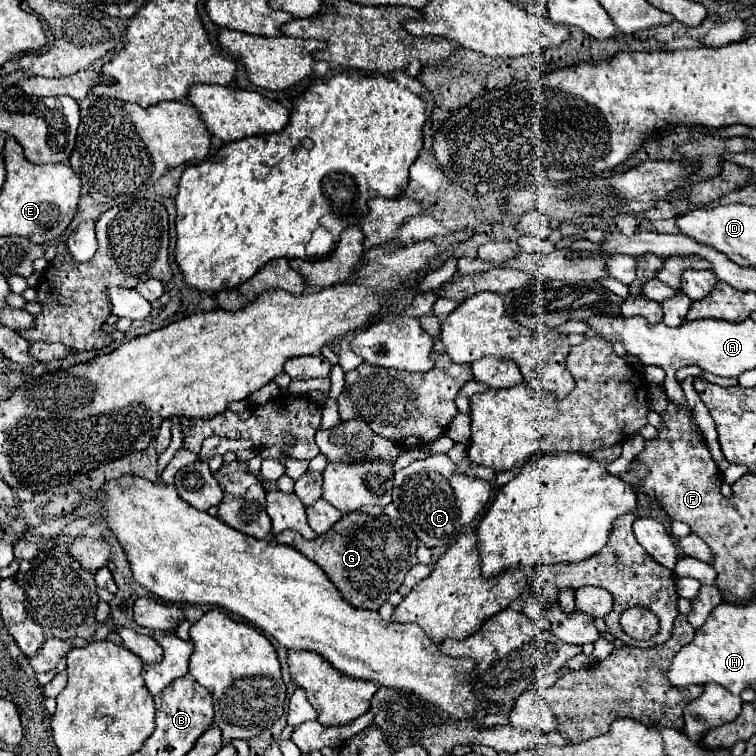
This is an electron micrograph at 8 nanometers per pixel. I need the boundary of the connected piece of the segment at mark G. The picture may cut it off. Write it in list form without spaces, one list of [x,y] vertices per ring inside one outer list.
[[[354,512],[342,516],[342,520],[338,520],[326,534],[314,540],[304,540],[294,530],[286,530],[272,540],[278,544],[290,544],[308,560],[316,562],[326,572],[330,582],[340,590],[346,602],[366,610],[378,610],[388,596],[400,588],[406,572],[418,564],[418,538],[400,518],[370,518],[362,512]]]

